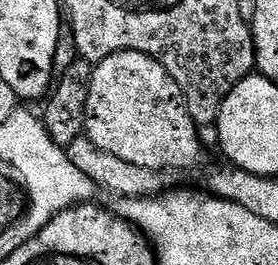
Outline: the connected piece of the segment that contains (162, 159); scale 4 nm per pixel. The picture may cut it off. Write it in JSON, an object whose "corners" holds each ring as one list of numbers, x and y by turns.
{"corners":[[127,49,95,62,86,101,84,133,106,155,115,155,143,169,196,169,206,154,197,128,178,83,150,55]]}

